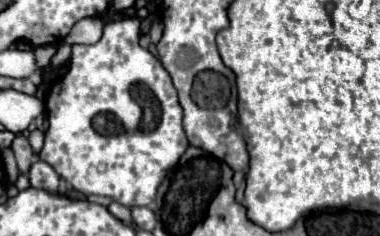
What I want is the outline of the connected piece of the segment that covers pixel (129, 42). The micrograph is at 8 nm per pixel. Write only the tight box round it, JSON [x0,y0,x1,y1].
[41,20,189,208]

